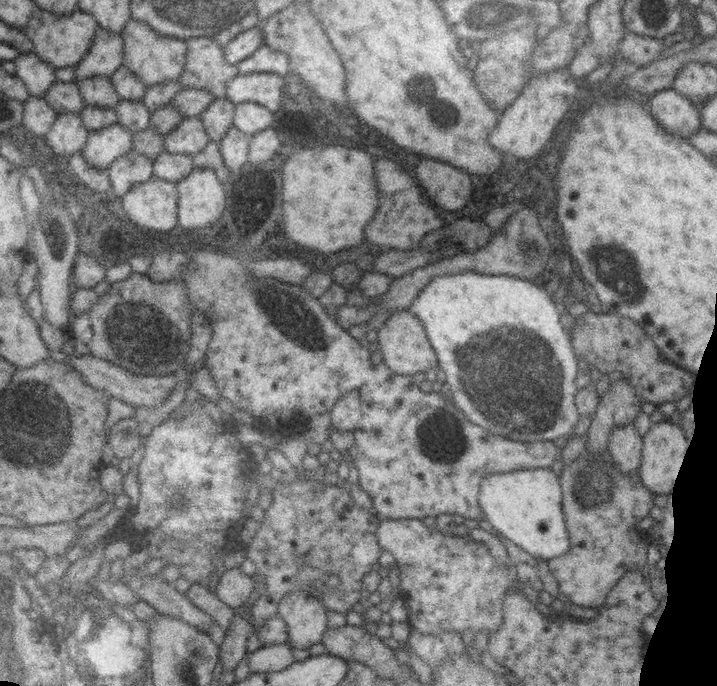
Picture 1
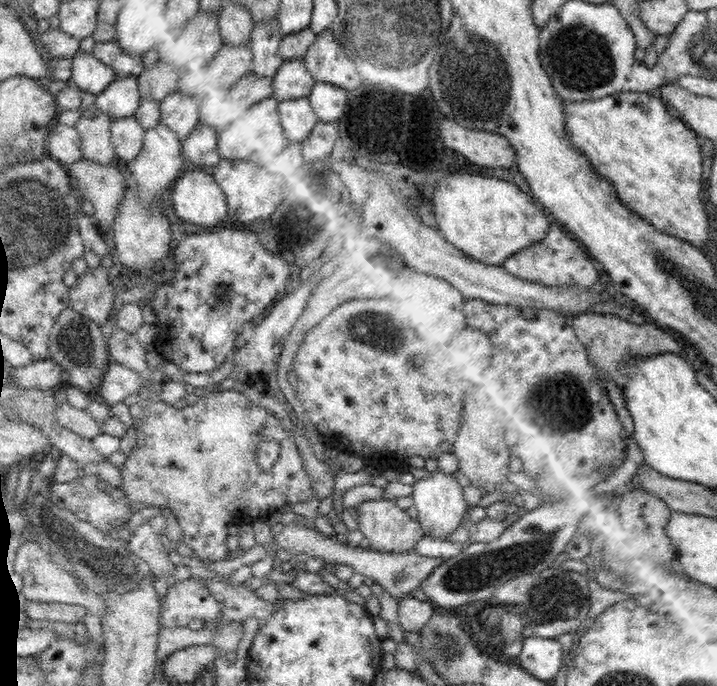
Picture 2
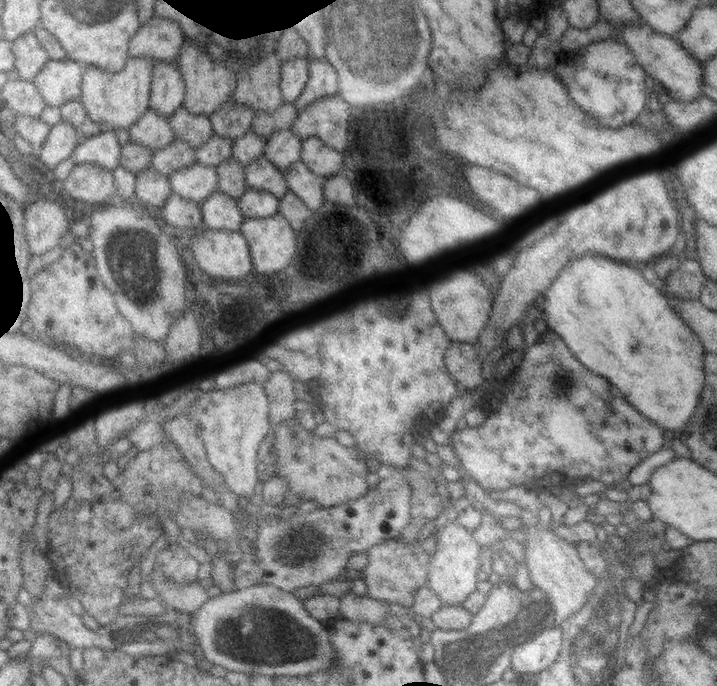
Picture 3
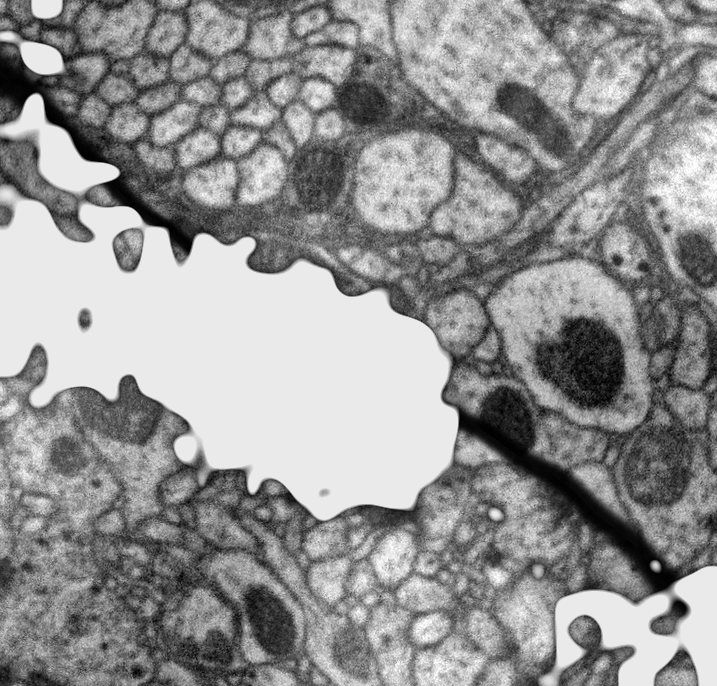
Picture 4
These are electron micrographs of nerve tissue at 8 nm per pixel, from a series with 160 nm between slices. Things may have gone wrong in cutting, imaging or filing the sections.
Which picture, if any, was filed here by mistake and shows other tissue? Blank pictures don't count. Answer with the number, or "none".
none

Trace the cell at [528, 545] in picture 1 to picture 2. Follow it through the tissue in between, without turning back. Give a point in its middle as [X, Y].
[712, 552]

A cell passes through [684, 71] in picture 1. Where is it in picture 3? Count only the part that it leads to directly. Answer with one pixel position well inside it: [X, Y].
[709, 28]

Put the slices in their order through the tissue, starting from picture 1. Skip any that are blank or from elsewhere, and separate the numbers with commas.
1, 4, 3, 2

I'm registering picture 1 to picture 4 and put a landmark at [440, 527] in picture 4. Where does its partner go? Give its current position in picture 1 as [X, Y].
[350, 571]

